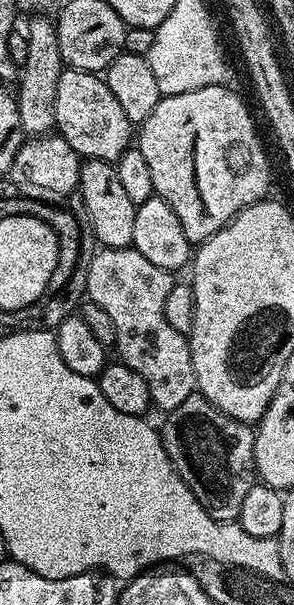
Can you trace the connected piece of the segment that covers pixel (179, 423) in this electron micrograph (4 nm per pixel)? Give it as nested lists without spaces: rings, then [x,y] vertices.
[[[201,396],[184,400],[180,408],[169,411],[163,418],[166,419],[160,425],[160,433],[168,460],[172,460],[192,496],[200,500],[208,516],[221,522],[235,521],[248,488],[256,484],[255,427],[248,422],[237,422]]]

